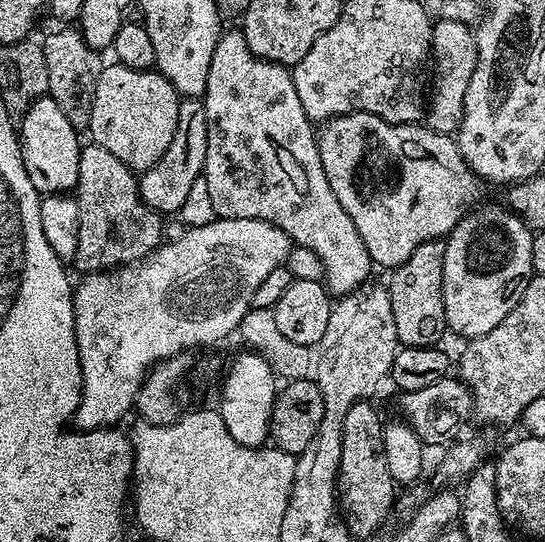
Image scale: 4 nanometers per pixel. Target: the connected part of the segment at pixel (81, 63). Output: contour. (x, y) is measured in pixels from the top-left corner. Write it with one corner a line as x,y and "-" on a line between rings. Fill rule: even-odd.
58,28
55,34
50,34
46,38
46,42
41,43
44,52
44,61
48,64
48,96
52,100
56,100
56,104
60,104
60,110
64,112
64,116
68,116
68,120
73,124
75,130
85,131
90,125
90,114
92,100
94,99
96,80
102,71
104,60
101,53
94,47
88,46
83,40
82,33
76,28

